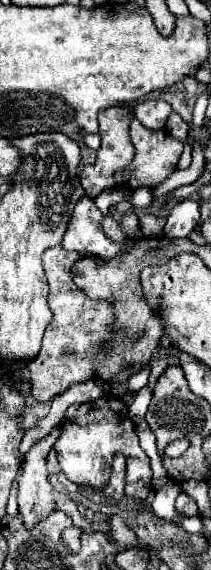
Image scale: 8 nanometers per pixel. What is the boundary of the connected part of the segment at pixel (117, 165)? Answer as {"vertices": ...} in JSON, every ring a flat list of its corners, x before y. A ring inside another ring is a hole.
{"vertices":[[114,106,114,108,104,108,104,110,98,112,98,122,100,122,100,132,98,134,102,138,102,146,96,152,96,162,82,166,82,174,80,174,82,188,86,190,88,196,98,196,106,188,120,186,118,178,134,158,134,146,132,146,129,136,129,126,132,118,134,118,134,112,132,112,130,106]]}

